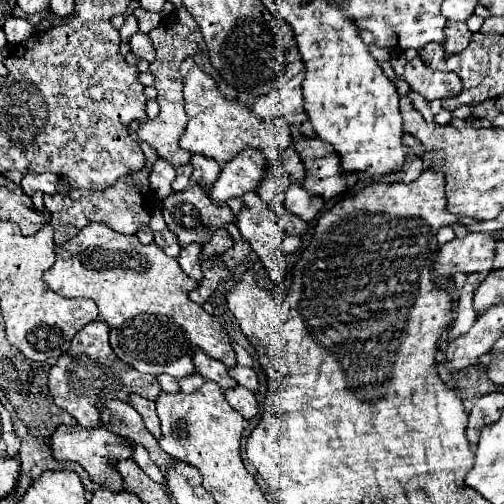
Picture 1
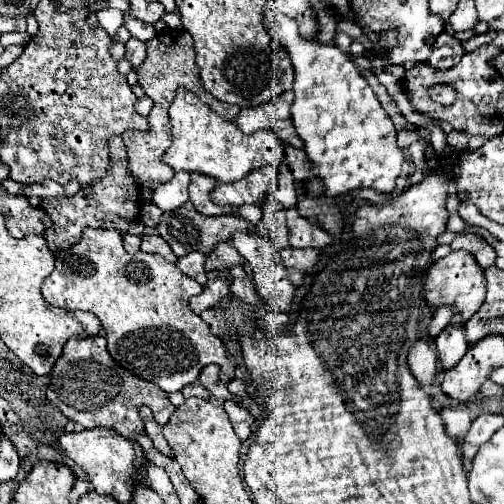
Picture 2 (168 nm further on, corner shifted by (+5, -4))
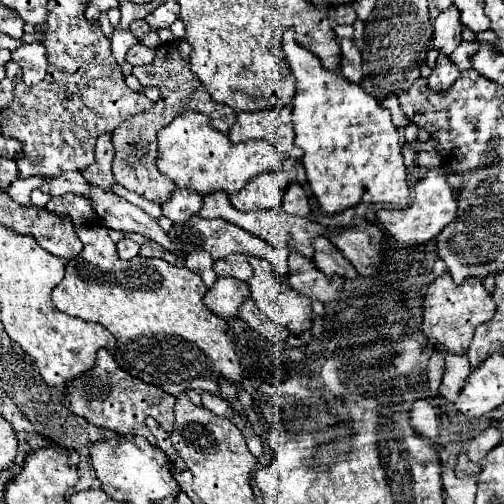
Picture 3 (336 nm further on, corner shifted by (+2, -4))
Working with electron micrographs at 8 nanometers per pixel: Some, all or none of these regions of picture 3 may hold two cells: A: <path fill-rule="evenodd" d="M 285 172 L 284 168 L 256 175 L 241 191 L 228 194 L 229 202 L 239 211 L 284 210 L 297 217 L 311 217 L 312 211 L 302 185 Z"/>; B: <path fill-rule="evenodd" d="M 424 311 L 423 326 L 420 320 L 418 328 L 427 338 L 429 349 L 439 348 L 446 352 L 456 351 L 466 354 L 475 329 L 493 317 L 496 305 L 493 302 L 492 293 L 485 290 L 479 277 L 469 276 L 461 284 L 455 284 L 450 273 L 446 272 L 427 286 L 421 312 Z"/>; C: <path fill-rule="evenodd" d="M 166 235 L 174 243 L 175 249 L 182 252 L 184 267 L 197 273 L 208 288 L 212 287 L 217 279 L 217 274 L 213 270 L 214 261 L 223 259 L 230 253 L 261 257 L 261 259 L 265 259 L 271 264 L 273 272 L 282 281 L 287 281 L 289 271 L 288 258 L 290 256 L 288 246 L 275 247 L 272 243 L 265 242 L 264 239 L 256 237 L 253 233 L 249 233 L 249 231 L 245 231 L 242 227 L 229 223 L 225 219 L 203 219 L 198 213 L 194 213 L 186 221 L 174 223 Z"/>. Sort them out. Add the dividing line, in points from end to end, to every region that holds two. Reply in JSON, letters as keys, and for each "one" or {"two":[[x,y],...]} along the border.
{"A":{"two":[[293,179],[284,191],[281,203],[282,209]]},"B":"one","C":{"two":[[183,256],[193,251],[206,250],[214,260]]}}

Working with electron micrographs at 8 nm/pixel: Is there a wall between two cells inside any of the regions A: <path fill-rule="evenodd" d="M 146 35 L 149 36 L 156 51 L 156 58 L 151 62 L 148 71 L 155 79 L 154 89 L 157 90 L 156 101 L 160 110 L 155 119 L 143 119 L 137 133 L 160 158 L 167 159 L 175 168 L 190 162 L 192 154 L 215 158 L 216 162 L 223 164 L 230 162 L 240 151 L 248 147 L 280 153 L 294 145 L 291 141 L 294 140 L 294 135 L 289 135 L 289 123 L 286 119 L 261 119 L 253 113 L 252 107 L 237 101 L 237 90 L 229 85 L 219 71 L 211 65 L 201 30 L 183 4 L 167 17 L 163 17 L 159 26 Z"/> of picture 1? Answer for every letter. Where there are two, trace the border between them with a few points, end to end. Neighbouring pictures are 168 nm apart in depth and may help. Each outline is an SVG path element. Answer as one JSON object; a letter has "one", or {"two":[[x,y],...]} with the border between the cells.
{"A":{"two":[[236,98],[224,94],[190,57],[179,65],[187,122],[178,144],[191,154]]}}

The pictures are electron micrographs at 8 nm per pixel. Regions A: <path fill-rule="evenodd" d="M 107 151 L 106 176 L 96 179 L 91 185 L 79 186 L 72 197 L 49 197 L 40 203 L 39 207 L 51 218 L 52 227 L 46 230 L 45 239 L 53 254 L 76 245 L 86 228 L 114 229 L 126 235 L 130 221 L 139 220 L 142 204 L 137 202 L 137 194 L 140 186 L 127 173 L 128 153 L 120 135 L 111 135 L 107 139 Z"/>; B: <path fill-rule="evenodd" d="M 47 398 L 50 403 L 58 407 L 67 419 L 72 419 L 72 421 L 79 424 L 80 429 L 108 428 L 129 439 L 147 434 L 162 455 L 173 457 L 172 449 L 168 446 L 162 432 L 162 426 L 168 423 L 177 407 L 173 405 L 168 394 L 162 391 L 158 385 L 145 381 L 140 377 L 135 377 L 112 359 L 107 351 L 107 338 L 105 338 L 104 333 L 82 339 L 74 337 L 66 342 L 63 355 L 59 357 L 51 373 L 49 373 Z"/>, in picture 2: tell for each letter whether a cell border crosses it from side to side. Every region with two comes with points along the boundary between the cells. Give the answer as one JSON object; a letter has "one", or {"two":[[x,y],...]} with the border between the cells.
{"A":"one","B":{"two":[[161,426],[153,418],[151,410],[143,405],[138,413],[144,424],[145,433]]}}

